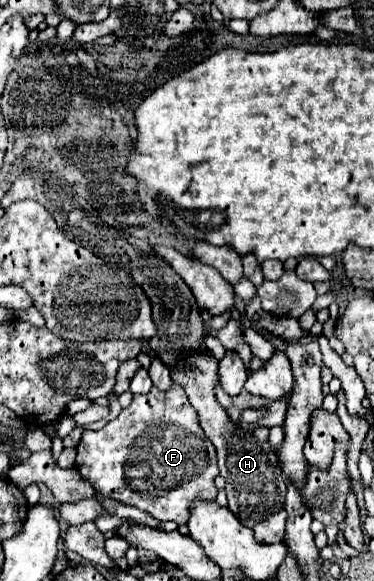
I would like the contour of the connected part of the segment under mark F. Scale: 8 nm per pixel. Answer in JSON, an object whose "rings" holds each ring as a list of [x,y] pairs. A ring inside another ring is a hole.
{"rings":[[[173,385],[165,393],[153,387],[151,393],[135,395],[131,405],[125,407],[117,419],[109,421],[99,431],[85,431],[77,447],[75,469],[99,495],[135,505],[161,521],[175,521],[177,525],[187,523],[189,505],[193,499],[215,501],[217,497],[217,487],[213,483],[213,479],[219,475],[215,447],[201,431],[197,413],[179,385]]]}

